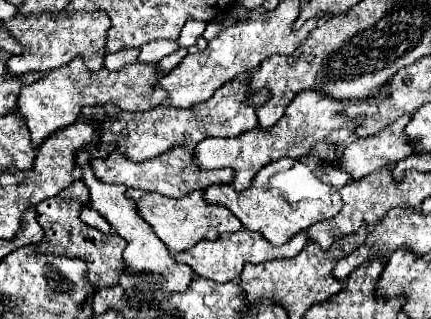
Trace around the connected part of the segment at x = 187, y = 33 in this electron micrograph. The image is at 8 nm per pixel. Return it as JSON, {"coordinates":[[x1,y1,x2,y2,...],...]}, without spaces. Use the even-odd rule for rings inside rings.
{"coordinates":[[188,20,188,24,182,28,182,34,178,38,180,46,182,48,190,48,196,44,196,40,204,34,204,28,206,28,206,22,196,22,196,20]]}

